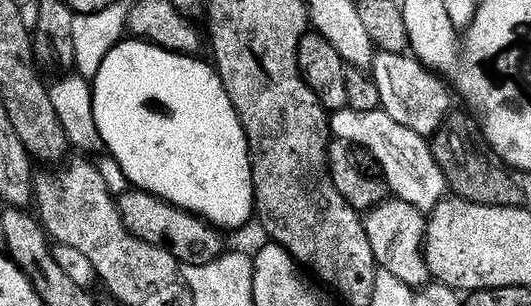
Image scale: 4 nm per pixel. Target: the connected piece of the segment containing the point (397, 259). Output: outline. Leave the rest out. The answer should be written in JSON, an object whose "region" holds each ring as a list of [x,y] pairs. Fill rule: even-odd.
{"region":[[[389,198],[378,206],[368,209],[363,213],[362,219],[366,238],[370,238],[370,250],[383,271],[394,274],[398,282],[413,290],[429,283],[428,267],[424,261],[425,213],[410,206],[410,202]]]}

